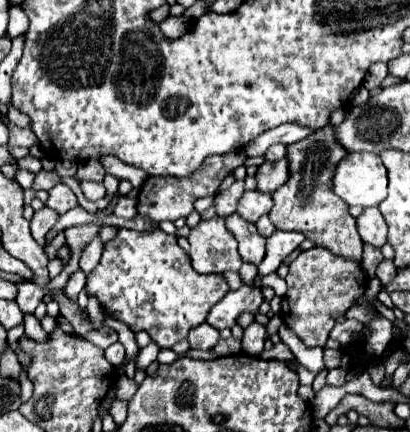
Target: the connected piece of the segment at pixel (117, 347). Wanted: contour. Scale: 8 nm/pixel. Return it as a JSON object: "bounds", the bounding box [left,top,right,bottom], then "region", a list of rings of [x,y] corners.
{"bounds":[105,342,125,366],"region":[[[121,342],[111,344],[111,346],[105,350],[105,358],[107,358],[111,364],[115,364],[115,366],[123,364],[123,360],[125,360],[125,348],[123,348],[123,344],[121,344]]]}

